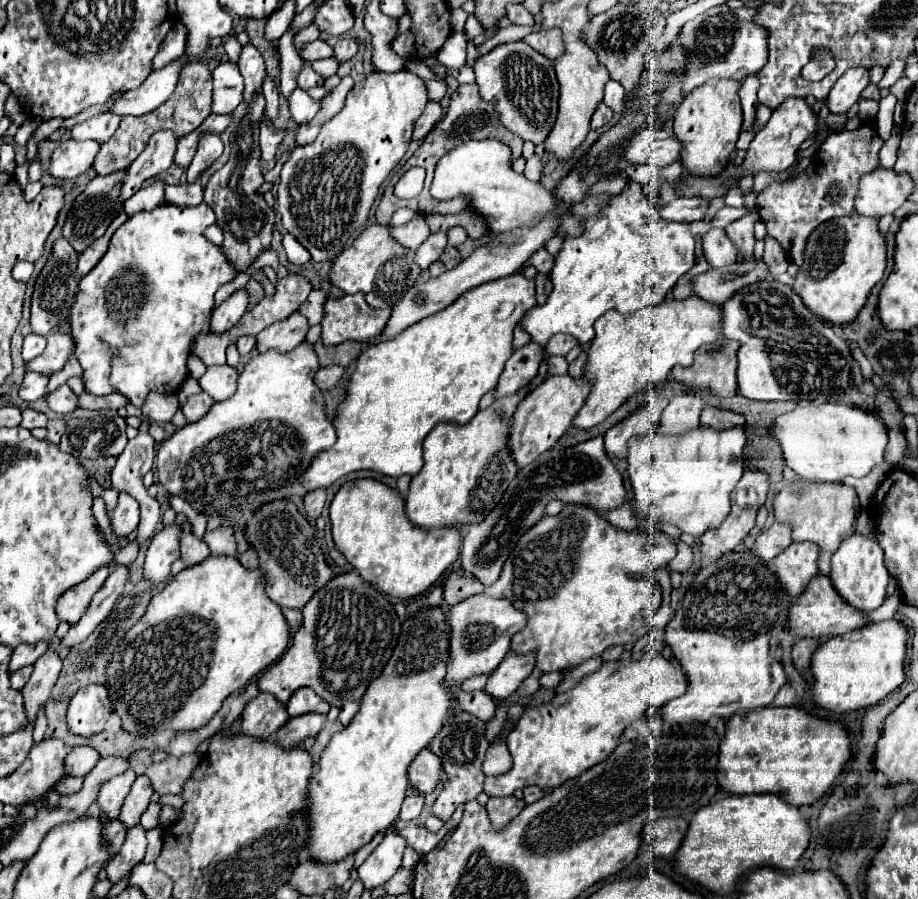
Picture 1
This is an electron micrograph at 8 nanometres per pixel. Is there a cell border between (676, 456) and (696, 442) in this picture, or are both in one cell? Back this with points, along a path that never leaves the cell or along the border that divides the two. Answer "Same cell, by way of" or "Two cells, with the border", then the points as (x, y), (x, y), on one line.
Same cell, by way of (686, 452)

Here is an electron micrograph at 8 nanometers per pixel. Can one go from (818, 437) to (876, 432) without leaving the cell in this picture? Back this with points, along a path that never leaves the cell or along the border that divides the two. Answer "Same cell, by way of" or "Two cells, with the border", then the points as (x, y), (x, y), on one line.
Same cell, by way of (818, 439)

